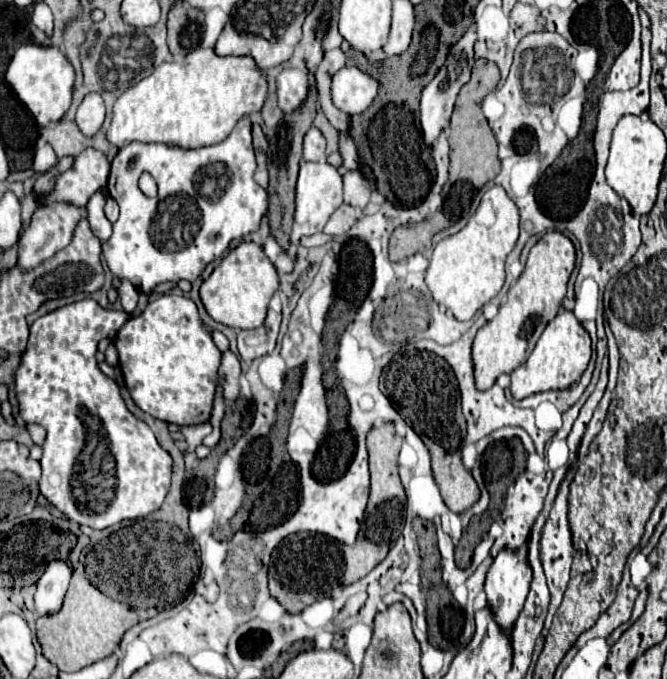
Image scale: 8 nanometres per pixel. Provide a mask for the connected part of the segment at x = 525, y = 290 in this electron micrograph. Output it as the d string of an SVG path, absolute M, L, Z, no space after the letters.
M558 231L546 233L532 249L526 261L524 273L510 287L506 301L500 305L498 315L478 329L472 345L472 365L474 381L478 389L490 389L502 373L512 373L520 367L532 353L544 327L556 317L562 299L566 295L566 285L574 269L576 251L568 237Z

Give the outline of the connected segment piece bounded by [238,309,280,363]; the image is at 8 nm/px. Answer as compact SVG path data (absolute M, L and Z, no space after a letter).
M270 309L262 327L238 333L240 357L246 363L250 363L250 361L254 361L254 359L258 359L258 357L262 357L266 353L272 353L274 345L276 345L278 329L280 329L280 313Z

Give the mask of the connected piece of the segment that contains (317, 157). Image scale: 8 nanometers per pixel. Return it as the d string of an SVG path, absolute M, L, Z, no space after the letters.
M310 127L304 137L304 159L306 161L322 161L326 157L326 139L320 129Z

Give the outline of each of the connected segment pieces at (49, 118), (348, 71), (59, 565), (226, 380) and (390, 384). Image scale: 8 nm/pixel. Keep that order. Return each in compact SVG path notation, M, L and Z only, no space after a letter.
M20 45L6 71L6 81L12 85L20 101L32 111L38 125L56 123L64 117L72 103L74 79L72 63L56 45Z
M342 67L332 77L332 103L348 115L364 113L372 105L378 87L380 83L358 67Z
M52 561L44 575L36 583L36 595L34 595L34 605L36 613L40 617L44 615L54 615L58 609L62 609L62 597L66 595L68 583L70 583L70 567L64 561Z
M228 349L222 353L222 365L218 369L218 379L222 383L224 389L224 399L226 401L234 401L239 397L240 383L238 379L241 378L242 369L238 357Z
M402 351L384 369L386 397L404 421L420 435L432 455L432 473L446 507L464 513L480 499L480 489L460 459L460 443L466 435L466 419L460 409L460 393L450 365L428 351Z

